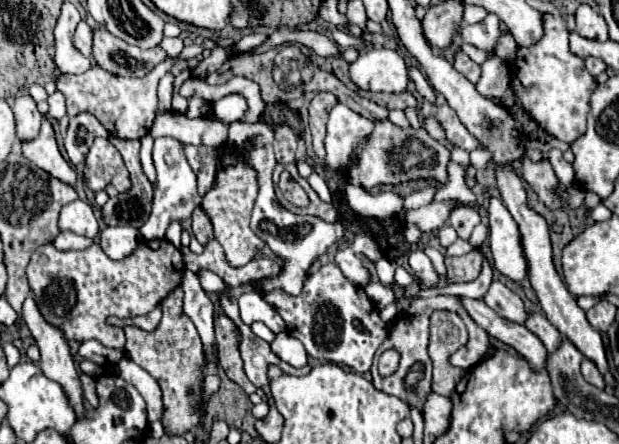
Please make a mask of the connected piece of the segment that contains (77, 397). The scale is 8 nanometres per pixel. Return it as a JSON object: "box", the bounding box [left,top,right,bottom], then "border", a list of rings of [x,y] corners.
{"box":[22,295,84,415],"border":[[[30,295],[30,297],[26,299],[26,303],[22,305],[22,321],[24,321],[26,327],[30,329],[34,341],[36,341],[36,345],[38,345],[38,349],[40,349],[40,361],[38,361],[40,369],[44,371],[44,375],[46,375],[48,379],[52,379],[52,381],[56,381],[56,383],[60,383],[60,385],[64,387],[64,391],[66,391],[66,395],[68,395],[68,399],[70,399],[70,405],[74,407],[76,415],[82,415],[82,413],[84,413],[84,393],[82,393],[80,377],[78,377],[78,373],[76,373],[76,367],[74,367],[74,361],[72,361],[72,355],[70,355],[70,345],[68,345],[68,339],[64,337],[64,331],[58,329],[58,327],[54,327],[54,325],[50,325],[50,323],[42,317],[42,313],[38,311],[32,295]]]}

